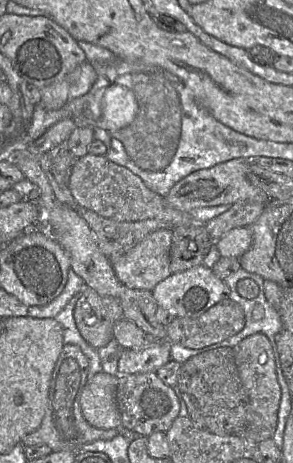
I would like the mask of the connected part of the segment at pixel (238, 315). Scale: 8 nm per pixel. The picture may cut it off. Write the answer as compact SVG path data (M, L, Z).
M225 298L198 317L175 317L166 328L166 341L190 349L202 349L238 334L245 324L243 308Z

